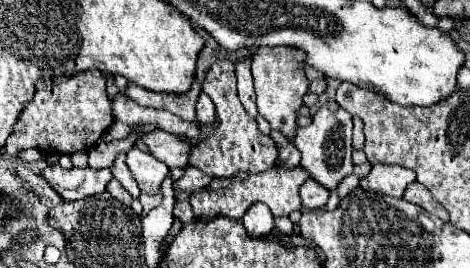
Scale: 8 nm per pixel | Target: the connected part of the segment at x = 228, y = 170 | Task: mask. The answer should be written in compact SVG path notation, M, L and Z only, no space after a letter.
M217 59L215 65L207 71L203 89L217 107L219 125L213 129L209 139L193 145L193 151L189 155L189 163L211 177L231 177L239 171L261 173L271 169L273 161L277 159L277 147L273 139L269 135L263 135L257 127L257 121L245 113L235 91L235 75L231 77L229 73L235 73L235 65L227 59Z

